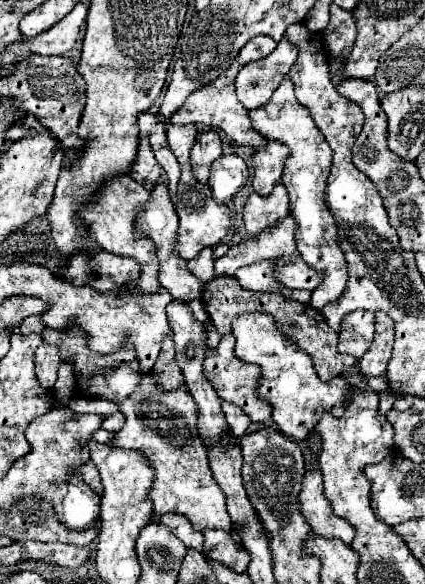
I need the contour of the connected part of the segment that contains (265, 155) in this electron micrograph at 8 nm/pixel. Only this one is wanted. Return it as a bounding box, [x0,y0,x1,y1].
[253,141,285,197]

